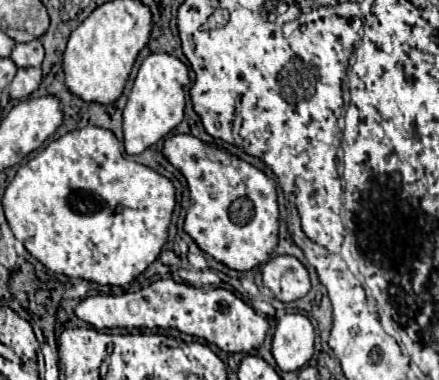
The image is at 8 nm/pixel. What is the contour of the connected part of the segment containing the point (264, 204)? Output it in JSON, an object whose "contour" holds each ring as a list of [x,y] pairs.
{"contour":[[[191,134],[169,136],[163,144],[167,160],[187,178],[193,206],[185,216],[185,232],[197,246],[233,270],[251,270],[265,262],[279,242],[279,206],[275,182],[249,162],[219,152],[219,162],[207,158],[207,146]]]}

